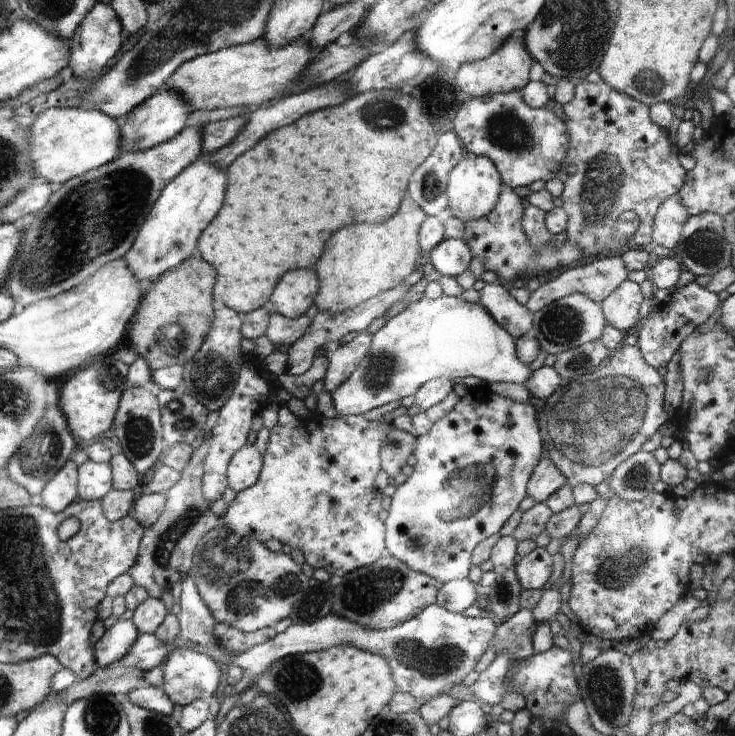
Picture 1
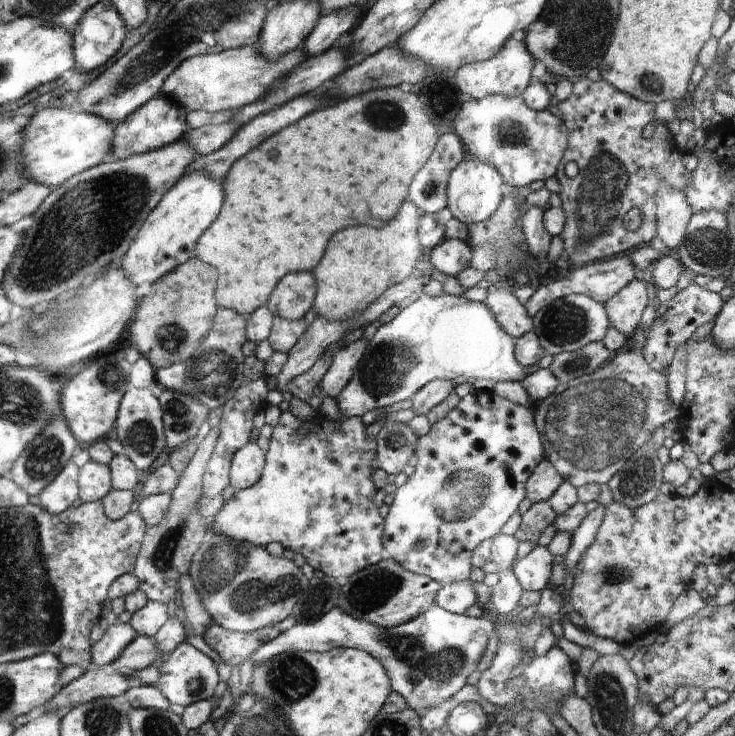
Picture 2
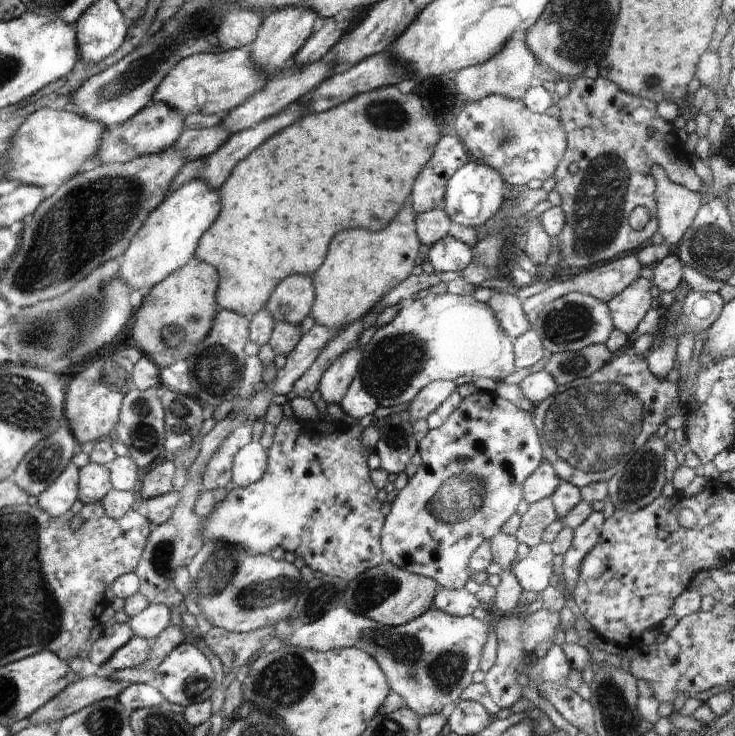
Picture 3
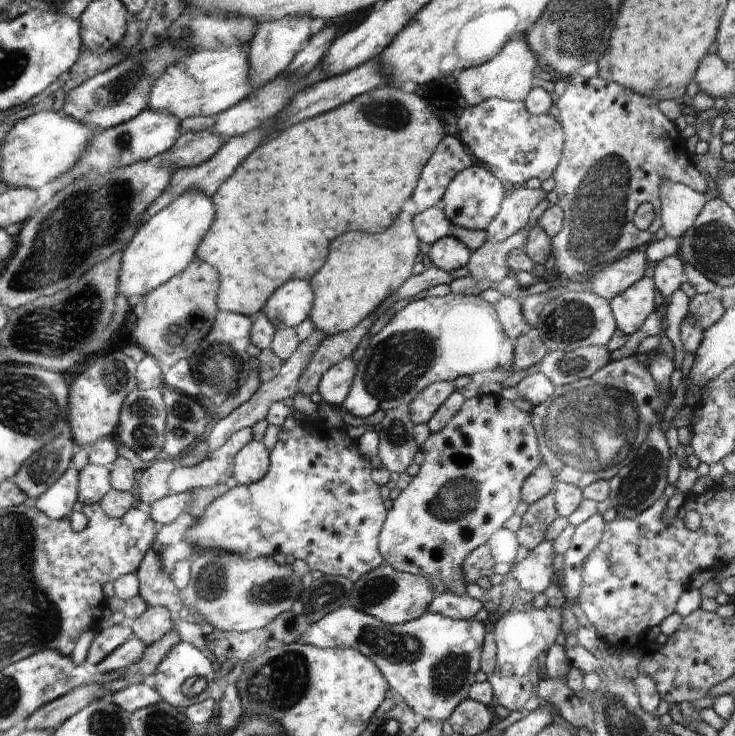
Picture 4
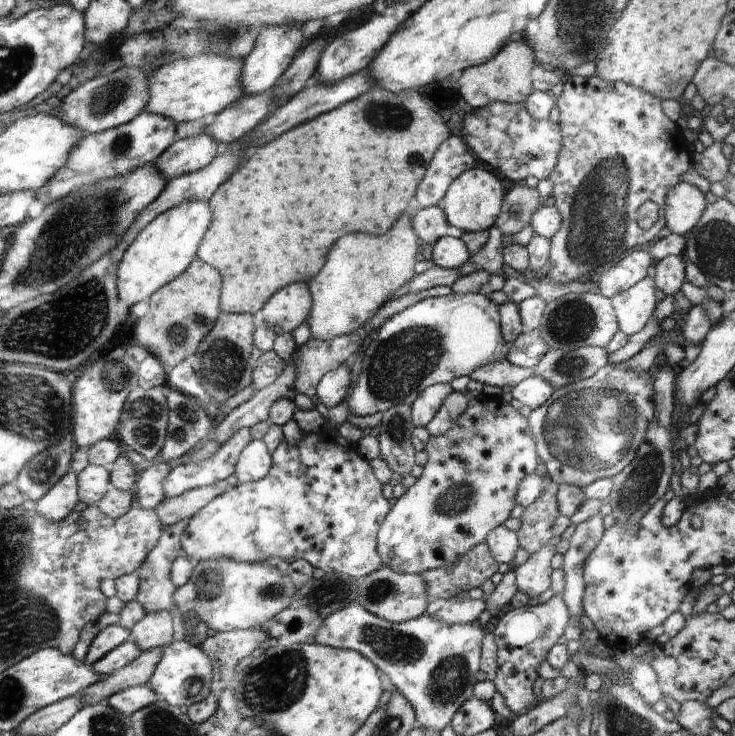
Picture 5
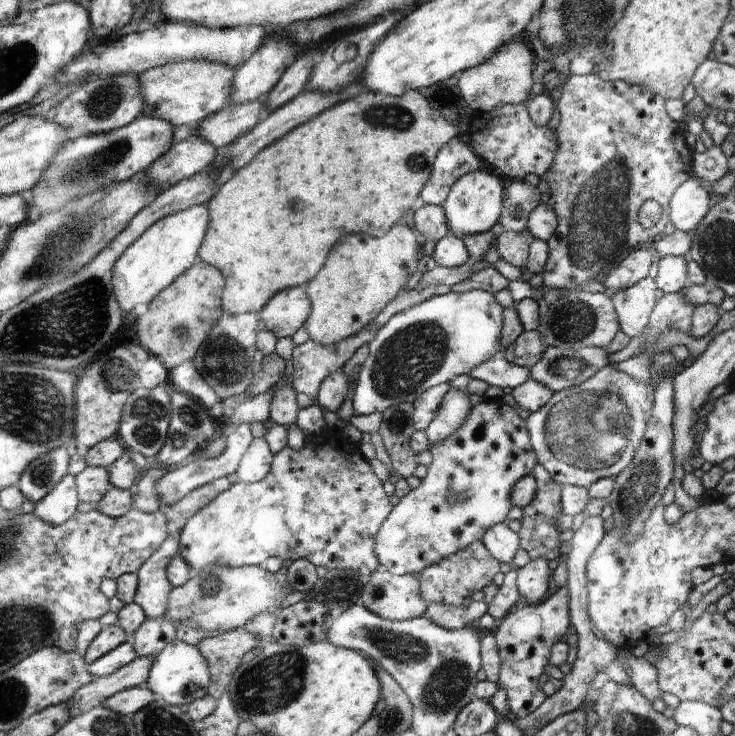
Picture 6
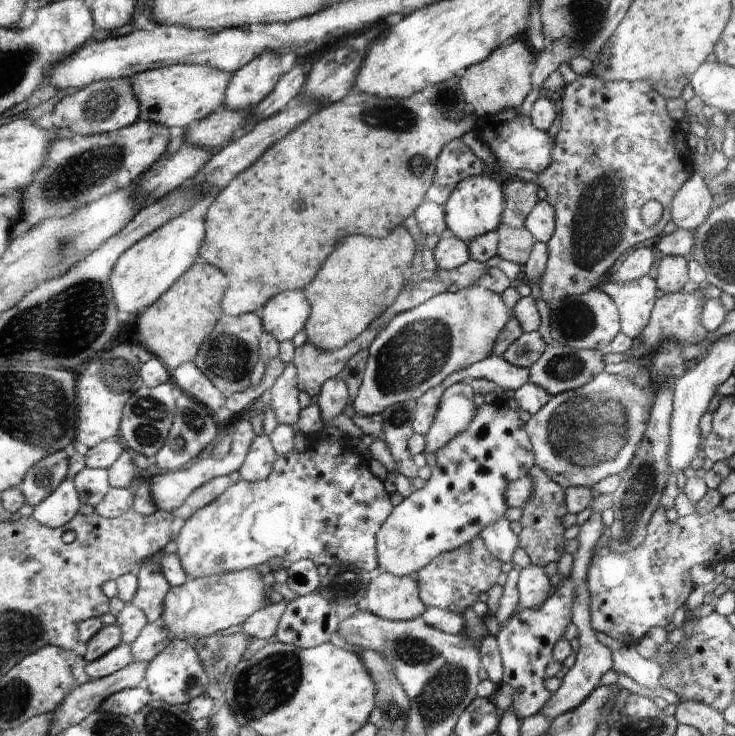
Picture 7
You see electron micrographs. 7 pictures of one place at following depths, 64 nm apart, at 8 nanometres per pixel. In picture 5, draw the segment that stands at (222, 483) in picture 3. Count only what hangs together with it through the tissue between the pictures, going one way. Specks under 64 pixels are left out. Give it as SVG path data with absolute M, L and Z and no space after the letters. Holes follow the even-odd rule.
M244 427L237 430L220 446L220 450L202 462L188 463L171 468L162 482L165 498L180 496L183 492L208 486L235 474L235 466L240 452L250 444L250 430Z

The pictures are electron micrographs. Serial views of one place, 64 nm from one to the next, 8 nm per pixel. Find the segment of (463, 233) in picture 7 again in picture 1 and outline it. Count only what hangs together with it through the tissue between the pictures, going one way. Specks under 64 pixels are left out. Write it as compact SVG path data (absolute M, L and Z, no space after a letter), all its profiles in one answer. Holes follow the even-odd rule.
M465 154L465 156L452 168L445 194L449 201L449 209L455 218L462 223L489 215L496 207L502 190L501 174L488 158Z

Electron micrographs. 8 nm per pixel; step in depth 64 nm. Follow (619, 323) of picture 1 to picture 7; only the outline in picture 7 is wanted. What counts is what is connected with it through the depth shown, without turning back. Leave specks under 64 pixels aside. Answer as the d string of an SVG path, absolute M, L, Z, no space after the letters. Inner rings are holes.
M647 275L623 284L606 280L596 288L612 298L619 313L621 332L632 340L639 338L656 304L656 282Z

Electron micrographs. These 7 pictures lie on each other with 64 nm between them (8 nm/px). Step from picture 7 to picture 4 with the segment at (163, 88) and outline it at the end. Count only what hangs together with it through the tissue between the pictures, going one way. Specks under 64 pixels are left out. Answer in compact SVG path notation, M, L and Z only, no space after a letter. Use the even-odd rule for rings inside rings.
M234 47L199 49L180 56L162 77L154 80L149 107L168 110L172 116L178 116L178 120L194 116L218 116L240 103L250 92L252 88L248 54Z

